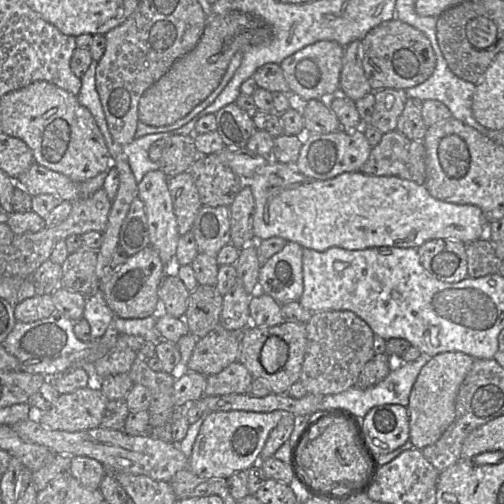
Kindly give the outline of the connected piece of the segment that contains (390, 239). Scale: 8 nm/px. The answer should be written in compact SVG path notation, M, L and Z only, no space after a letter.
M271 160L246 181L255 201L253 233L257 241L280 237L303 248L326 251L332 247L363 250L374 247L418 248L433 239L454 239L464 243L482 238L488 221L472 204L455 204L432 197L423 184L397 176L374 176L360 171L344 172L328 180L303 175L294 165Z

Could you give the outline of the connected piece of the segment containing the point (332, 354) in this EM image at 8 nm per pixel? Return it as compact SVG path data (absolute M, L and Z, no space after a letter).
M351 311L313 312L306 323L307 346L299 381L308 394L333 395L354 387L364 366L375 356L375 334Z

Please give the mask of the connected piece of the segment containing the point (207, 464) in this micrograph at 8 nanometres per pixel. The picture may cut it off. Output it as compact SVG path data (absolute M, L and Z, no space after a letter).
M281 410L265 413L251 411L218 411L207 413L192 446L191 455L188 457L187 469L202 478L224 479L229 478L235 473L247 471L258 463L261 451L271 431L285 414L290 413Z

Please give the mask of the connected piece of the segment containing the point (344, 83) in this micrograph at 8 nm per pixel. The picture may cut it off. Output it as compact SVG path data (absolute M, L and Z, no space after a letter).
M353 41L344 47L340 89L351 100L357 101L370 94L373 88L369 84L360 58L360 42Z

